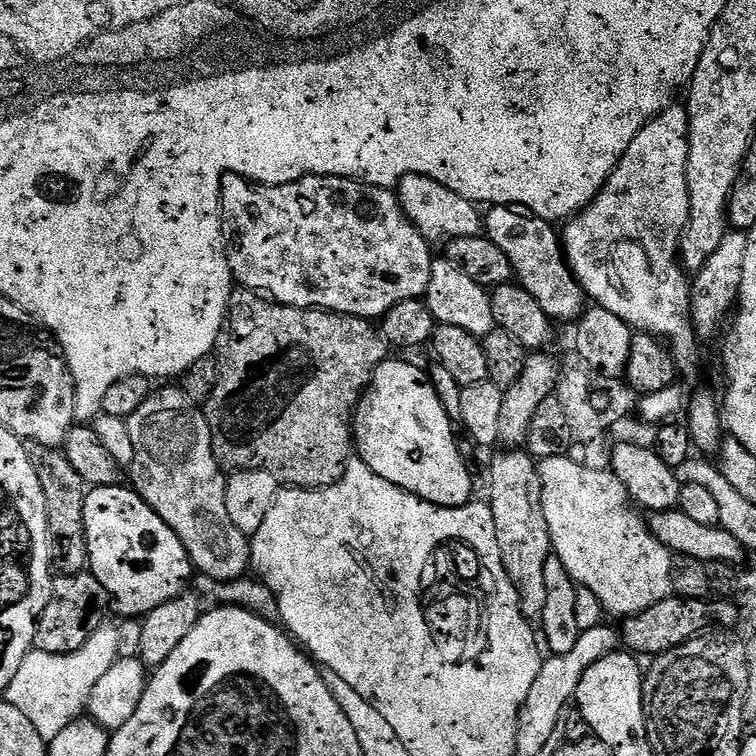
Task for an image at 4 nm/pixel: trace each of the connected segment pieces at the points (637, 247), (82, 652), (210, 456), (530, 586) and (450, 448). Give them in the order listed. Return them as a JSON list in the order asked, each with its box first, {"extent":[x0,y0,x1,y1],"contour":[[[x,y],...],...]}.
[{"extent":[562,102,701,377],"contour":[[[673,102],[641,129],[600,193],[562,228],[564,255],[585,297],[593,305],[616,314],[636,332],[649,332],[663,340],[681,377],[692,376],[700,368],[701,341],[692,322],[690,280],[680,262],[680,239],[689,214],[688,109],[683,103]]]},{"extent":[6,622,118,741],"contour":[[[105,622],[78,650],[70,654],[46,654],[30,651],[22,658],[22,666],[18,666],[18,674],[10,682],[6,700],[22,710],[33,722],[45,741],[55,738],[61,730],[66,730],[70,722],[81,719],[85,715],[88,699],[98,686],[98,678],[103,678],[106,670],[117,662],[118,627],[115,623]]]},{"extent":[127,386,252,582],"contour":[[[179,386],[160,388],[148,395],[146,402],[142,402],[142,406],[128,416],[127,422],[130,442],[134,442],[134,458],[130,465],[131,487],[156,511],[158,518],[162,518],[162,522],[178,534],[197,573],[205,572],[212,582],[239,580],[249,571],[252,549],[249,537],[244,536],[234,522],[230,522],[230,513],[226,511],[228,481],[225,469],[214,458],[212,435],[203,407],[195,404]]]},{"extent":[492,450,553,621],"contour":[[[500,450],[492,460],[492,513],[494,530],[498,530],[498,550],[502,550],[502,566],[514,590],[518,590],[520,609],[528,621],[539,621],[542,610],[546,610],[546,562],[553,555],[550,530],[542,514],[542,482],[537,461],[524,450]]]},{"extent":[354,358,472,508],"contour":[[[389,358],[377,366],[372,381],[364,389],[364,395],[356,406],[354,417],[354,448],[358,459],[378,478],[394,482],[402,490],[422,498],[439,508],[457,508],[469,503],[472,496],[472,476],[468,473],[469,465],[460,457],[456,445],[457,433],[452,433],[454,421],[448,417],[442,402],[438,398],[429,373],[416,364],[407,364],[404,360]]]}]

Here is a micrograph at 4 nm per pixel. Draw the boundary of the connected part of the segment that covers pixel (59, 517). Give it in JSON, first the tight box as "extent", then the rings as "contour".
{"extent":[24,440,88,575],"contour":[[[33,440],[25,443],[24,449],[42,482],[46,494],[46,518],[48,519],[48,558],[53,569],[59,575],[78,574],[88,568],[88,539],[84,525],[84,498],[86,485],[84,480],[70,466],[60,448],[42,446]]]}

